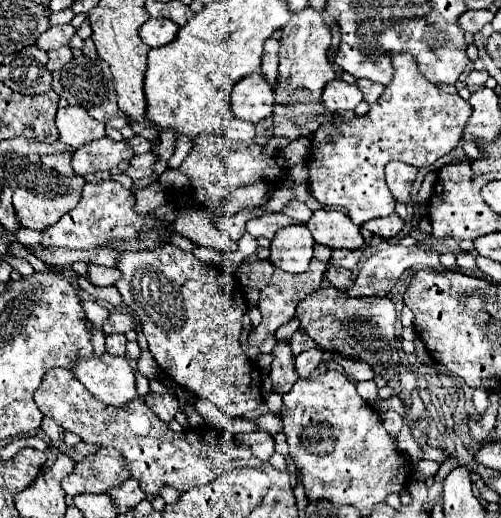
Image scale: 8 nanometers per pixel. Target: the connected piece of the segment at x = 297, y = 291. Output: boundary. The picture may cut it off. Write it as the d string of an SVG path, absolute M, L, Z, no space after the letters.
M325 252L325 262L313 258L313 260L311 260L311 268L309 268L307 272L303 272L303 274L289 274L289 272L283 272L281 268L275 268L275 272L273 272L269 284L267 284L265 288L261 288L261 296L259 296L259 302L257 302L257 308L259 308L259 312L261 312L261 316L263 316L263 322L261 322L259 326L251 328L249 338L247 338L247 346L259 348L261 342L263 342L267 336L273 336L275 330L277 330L281 324L289 322L289 320L295 316L297 304L299 304L307 294L311 294L311 292L315 292L315 290L321 288L321 282L323 282L323 274L325 274L325 270L327 270L327 264L329 264L329 258L327 258L327 252Z

